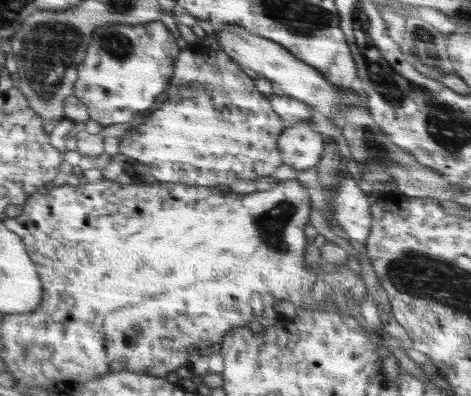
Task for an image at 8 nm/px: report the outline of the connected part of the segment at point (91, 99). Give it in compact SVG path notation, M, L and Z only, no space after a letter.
M151 21L135 26L111 23L99 26L91 34L85 59L78 66L78 78L72 94L87 107L91 120L99 122L102 128L111 124L129 122L137 112L151 108L157 96L166 90L174 73L174 64L179 50L181 48L173 34L161 21Z

